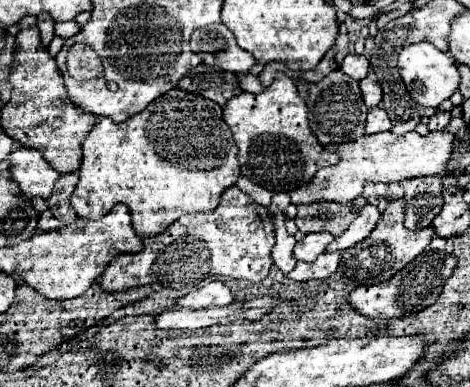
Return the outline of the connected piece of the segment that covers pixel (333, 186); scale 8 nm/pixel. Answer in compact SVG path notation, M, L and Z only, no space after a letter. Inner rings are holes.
M434 131L426 137L418 133L406 133L402 137L394 133L376 133L376 135L364 135L362 139L356 139L352 143L342 143L336 147L336 153L340 161L336 165L318 169L316 175L310 179L310 183L294 189L290 193L290 199L294 205L310 205L310 203L322 203L322 201L334 201L334 203L348 203L356 199L366 183L392 183L392 181L404 181L412 177L424 177L424 175L440 175L446 171L446 159L450 159L450 147L452 147L454 135L448 131Z

